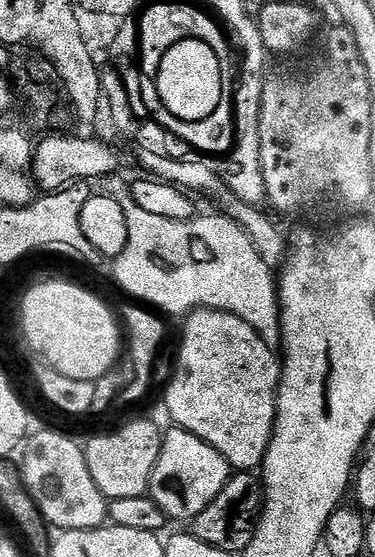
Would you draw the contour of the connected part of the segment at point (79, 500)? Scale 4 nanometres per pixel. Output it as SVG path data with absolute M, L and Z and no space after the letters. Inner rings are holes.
M40 431L29 434L23 444L24 460L18 463L18 470L24 480L24 488L38 505L44 519L61 532L93 531L109 522L109 500L94 485L90 477L90 465L86 465L84 447L76 444L60 431Z

